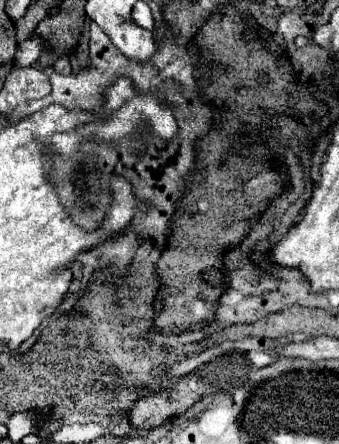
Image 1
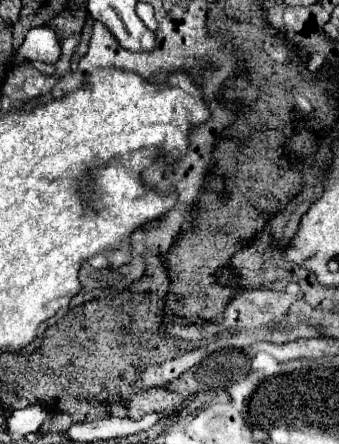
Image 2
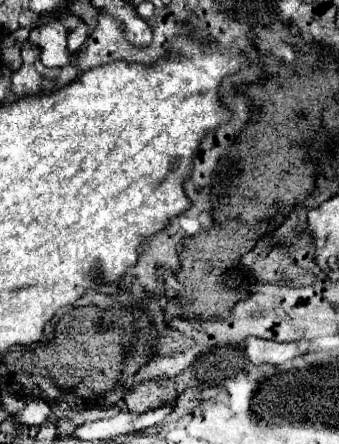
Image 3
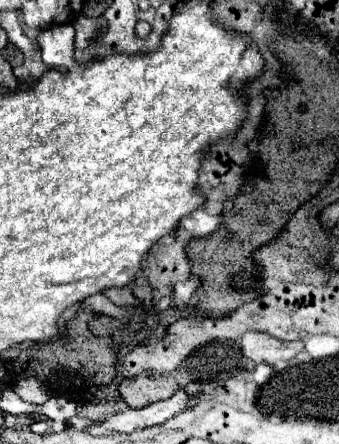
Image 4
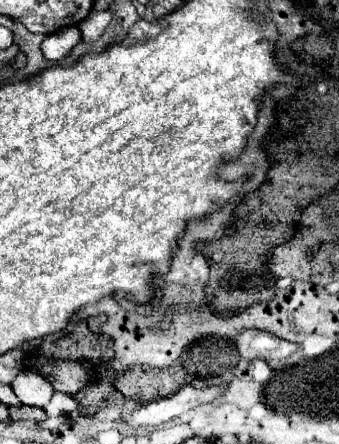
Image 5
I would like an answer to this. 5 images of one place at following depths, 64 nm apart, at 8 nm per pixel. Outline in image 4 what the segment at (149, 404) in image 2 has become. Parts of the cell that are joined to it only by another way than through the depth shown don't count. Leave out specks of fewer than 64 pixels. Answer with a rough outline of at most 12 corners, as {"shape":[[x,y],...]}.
{"shape":[[180,366],[170,376],[142,374],[118,390],[130,408],[174,396],[190,374]]}

